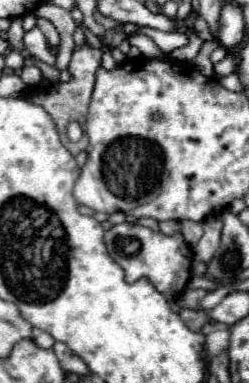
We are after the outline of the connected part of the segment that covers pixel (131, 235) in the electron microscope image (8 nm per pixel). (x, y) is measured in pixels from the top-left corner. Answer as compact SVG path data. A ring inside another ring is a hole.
M117 224L105 232L105 246L111 258L125 270L125 280L135 282L141 276L147 276L153 286L167 298L175 300L189 282L191 276L191 248L185 244L181 234L165 236L161 232L153 232L141 224Z

